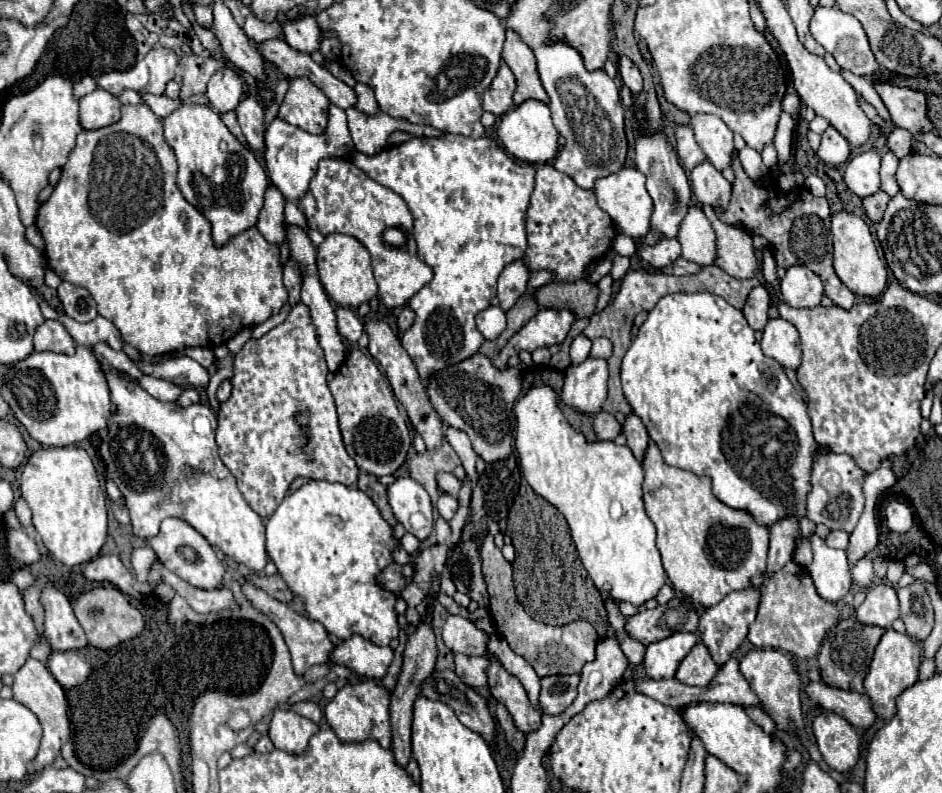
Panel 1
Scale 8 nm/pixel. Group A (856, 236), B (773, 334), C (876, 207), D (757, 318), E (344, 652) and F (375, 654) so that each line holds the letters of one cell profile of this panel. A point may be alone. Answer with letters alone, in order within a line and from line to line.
A
B
C
D
E F

